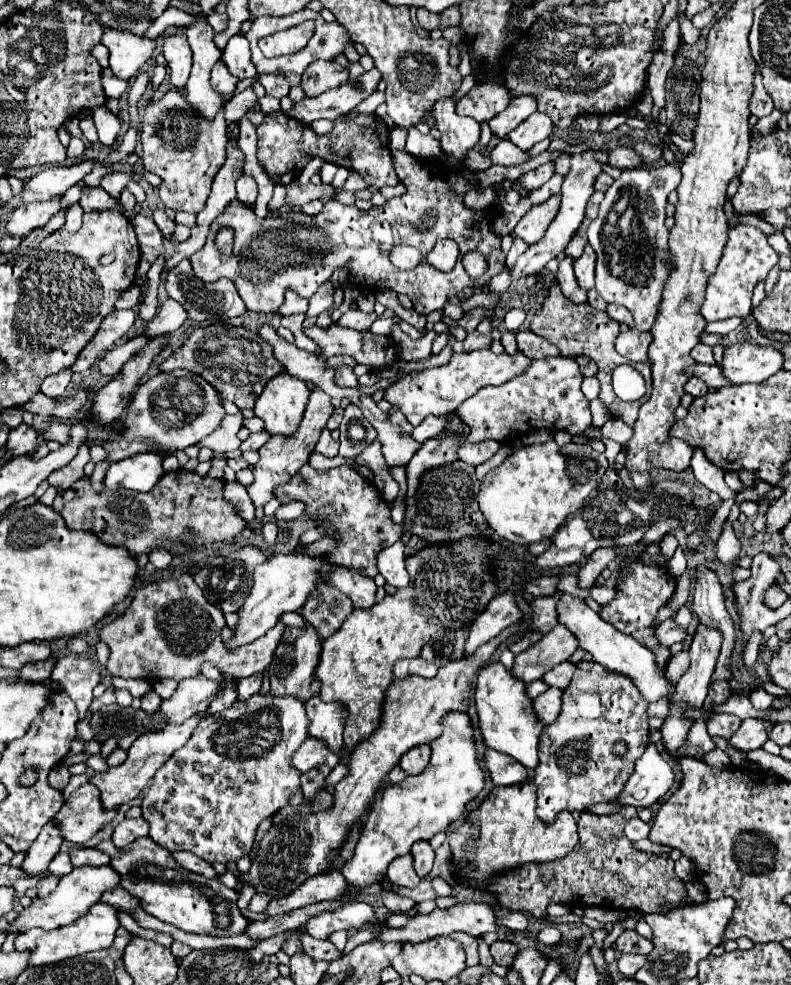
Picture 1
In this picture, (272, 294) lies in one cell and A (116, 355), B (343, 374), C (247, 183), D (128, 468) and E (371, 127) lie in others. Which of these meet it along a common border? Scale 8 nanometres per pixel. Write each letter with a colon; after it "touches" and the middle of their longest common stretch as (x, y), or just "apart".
A: apart
B: apart
C: touches (243, 202)
D: apart
E: touches (393, 166)

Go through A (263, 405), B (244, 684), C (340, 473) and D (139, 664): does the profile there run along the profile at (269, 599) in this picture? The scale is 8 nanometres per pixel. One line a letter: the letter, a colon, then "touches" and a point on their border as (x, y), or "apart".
A: apart
B: apart
C: touches (332, 561)
D: touches (249, 642)

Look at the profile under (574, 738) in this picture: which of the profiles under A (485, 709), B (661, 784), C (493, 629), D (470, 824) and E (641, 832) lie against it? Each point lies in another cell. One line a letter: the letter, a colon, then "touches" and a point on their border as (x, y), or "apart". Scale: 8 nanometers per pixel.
A: touches (538, 748)
B: touches (632, 772)
C: apart
D: touches (536, 805)
E: apart

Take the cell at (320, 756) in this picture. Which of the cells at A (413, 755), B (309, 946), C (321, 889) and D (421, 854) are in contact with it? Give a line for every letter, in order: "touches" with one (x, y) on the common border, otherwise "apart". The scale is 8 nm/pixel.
A: apart
B: apart
C: apart
D: apart

